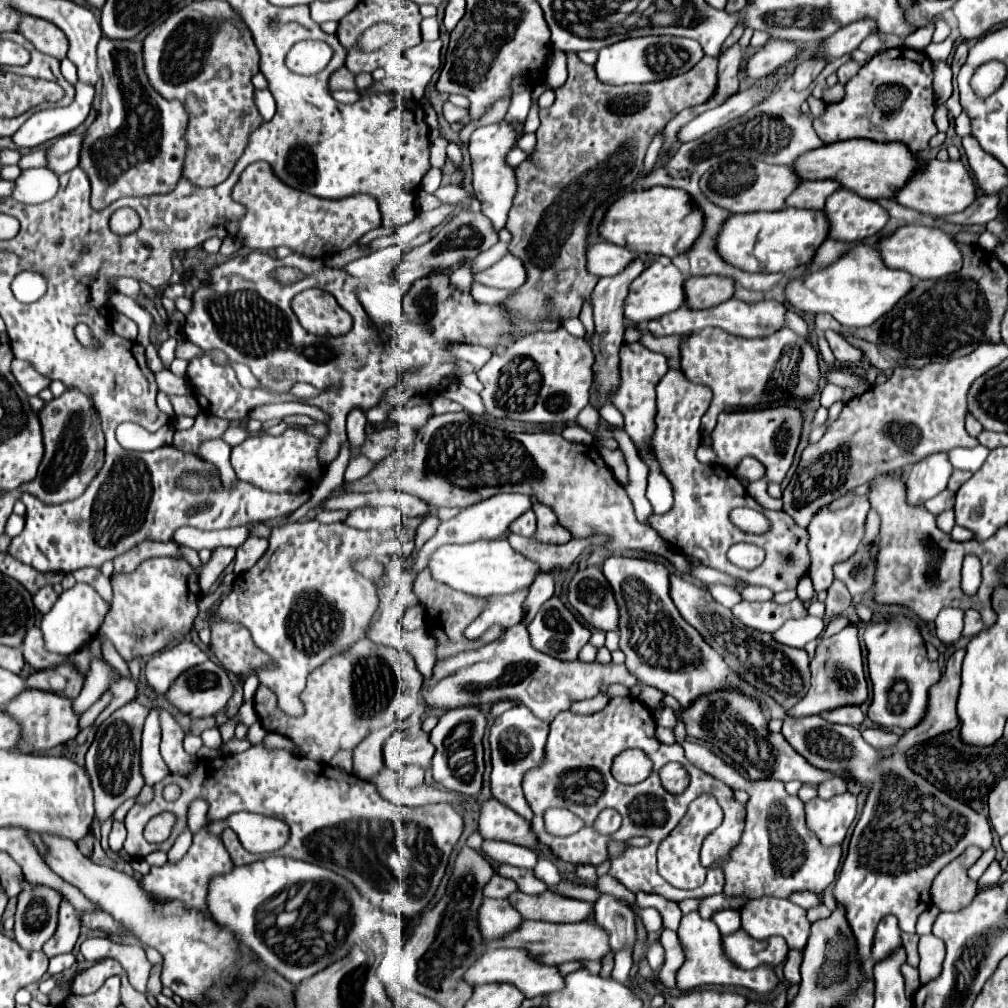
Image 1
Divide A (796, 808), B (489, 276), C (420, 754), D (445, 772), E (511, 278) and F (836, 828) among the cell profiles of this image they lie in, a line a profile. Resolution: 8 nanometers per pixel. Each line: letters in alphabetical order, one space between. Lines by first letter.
A
B E
C
D
F

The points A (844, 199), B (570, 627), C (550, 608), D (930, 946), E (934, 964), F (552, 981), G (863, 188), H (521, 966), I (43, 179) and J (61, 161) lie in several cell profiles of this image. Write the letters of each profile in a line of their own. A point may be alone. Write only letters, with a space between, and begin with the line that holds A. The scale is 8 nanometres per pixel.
A
B C
D E
F H
G
I
J

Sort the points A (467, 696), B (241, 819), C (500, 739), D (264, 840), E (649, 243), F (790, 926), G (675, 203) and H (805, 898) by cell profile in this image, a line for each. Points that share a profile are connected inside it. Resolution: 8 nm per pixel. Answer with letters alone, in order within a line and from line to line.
A
B D
C
E G
F
H

